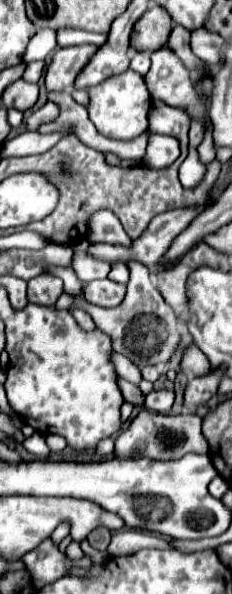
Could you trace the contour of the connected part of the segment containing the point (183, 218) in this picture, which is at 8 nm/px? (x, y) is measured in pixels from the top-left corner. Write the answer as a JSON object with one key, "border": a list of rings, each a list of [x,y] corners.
{"border":[[[206,205],[202,207],[184,207],[184,209],[172,209],[168,213],[160,213],[156,215],[150,223],[148,223],[148,229],[132,241],[130,247],[122,247],[122,245],[110,245],[110,243],[94,243],[90,245],[88,249],[88,255],[92,255],[94,259],[104,259],[106,263],[130,263],[130,261],[138,261],[138,263],[144,263],[146,267],[152,267],[156,265],[158,261],[162,261],[164,257],[164,251],[172,245],[172,239],[176,239],[176,235],[180,235],[180,231],[184,231],[192,219],[196,215],[200,215],[200,211],[204,211]]]}

